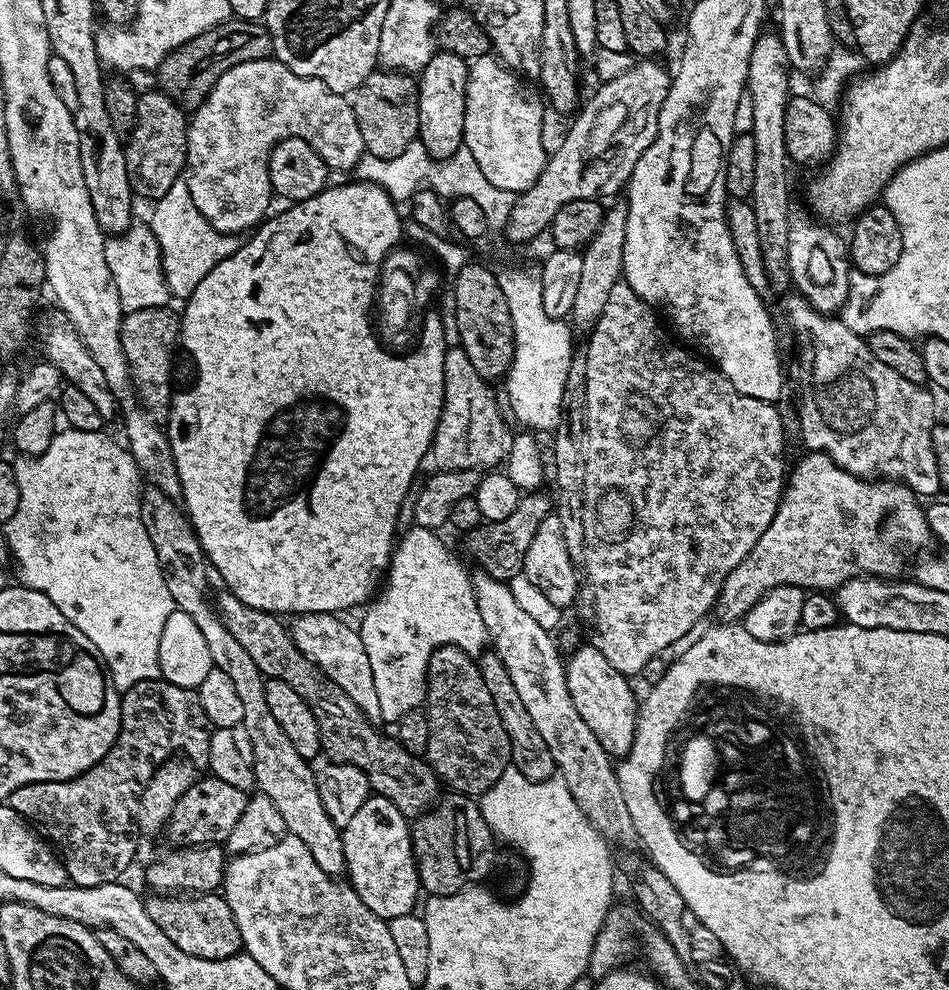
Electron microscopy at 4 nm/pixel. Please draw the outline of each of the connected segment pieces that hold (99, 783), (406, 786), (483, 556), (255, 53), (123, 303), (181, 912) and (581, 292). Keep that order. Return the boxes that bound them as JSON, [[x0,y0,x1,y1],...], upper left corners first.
[[6,678,212,887],[214,591,442,818],[467,491,554,582],[154,18,273,114],[104,222,172,314],[144,892,241,960],[570,202,628,333]]

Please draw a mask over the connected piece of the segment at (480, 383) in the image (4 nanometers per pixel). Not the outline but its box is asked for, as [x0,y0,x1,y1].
[430,346,510,471]

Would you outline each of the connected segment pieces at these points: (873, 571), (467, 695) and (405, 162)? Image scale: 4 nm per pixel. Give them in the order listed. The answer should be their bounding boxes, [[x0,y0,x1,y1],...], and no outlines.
[[714,452,933,622],[424,645,512,798],[354,138,514,222]]

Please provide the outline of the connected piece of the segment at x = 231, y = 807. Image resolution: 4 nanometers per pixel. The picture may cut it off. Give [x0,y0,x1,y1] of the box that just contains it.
[166,774,248,846]

